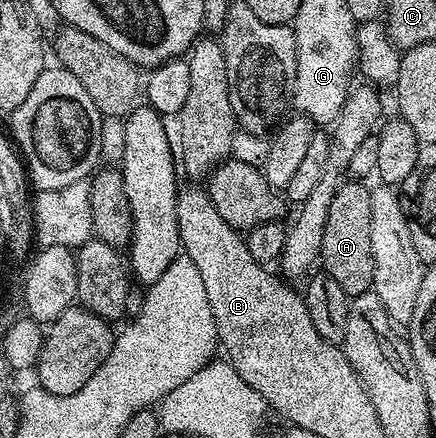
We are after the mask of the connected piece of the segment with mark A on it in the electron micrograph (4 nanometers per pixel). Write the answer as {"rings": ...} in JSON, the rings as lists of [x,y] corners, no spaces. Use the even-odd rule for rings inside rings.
{"rings":[[[346,180],[330,202],[330,215],[326,218],[326,230],[322,234],[322,250],[319,263],[324,264],[323,275],[334,278],[349,298],[372,291],[374,282],[374,254],[370,250],[370,192],[360,180]]]}

